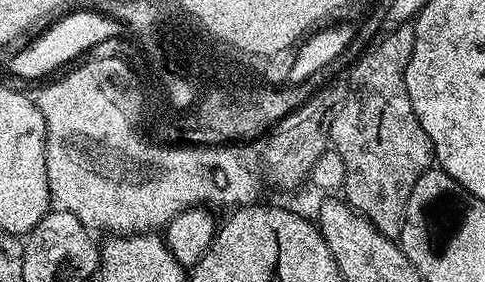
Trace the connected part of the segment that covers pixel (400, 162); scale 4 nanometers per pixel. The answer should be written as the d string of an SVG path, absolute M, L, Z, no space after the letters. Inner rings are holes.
M403 25L388 31L384 37L378 46L371 47L369 51L366 49L353 63L347 78L348 97L333 114L329 142L343 160L344 201L367 219L380 234L397 236L401 232L401 219L405 216L405 205L411 196L411 188L415 188L415 180L419 180L419 176L423 176L423 172L434 165L435 159L431 140L427 132L423 132L423 124L419 124L415 108L411 108L411 96L407 96L405 69L415 48L413 27Z

